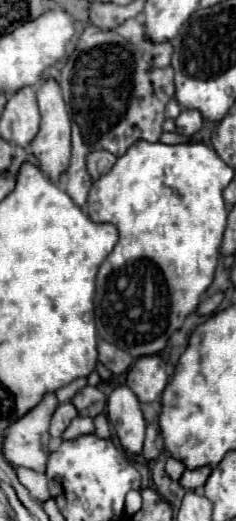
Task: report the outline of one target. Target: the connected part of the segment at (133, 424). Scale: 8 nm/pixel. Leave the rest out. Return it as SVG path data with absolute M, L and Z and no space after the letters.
M117 386L107 400L107 418L127 452L141 452L145 418L137 396L127 386Z

